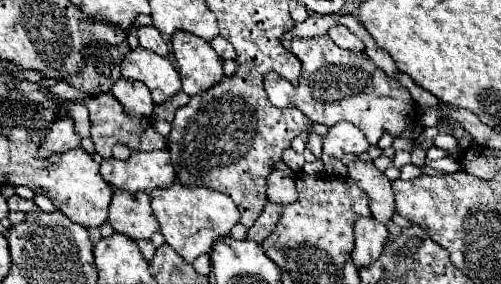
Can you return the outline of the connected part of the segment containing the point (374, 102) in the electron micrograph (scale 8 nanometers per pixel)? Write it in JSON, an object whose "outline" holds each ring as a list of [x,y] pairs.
{"outline":[[[327,34],[311,38],[297,37],[291,42],[293,54],[303,62],[299,86],[289,86],[287,80],[269,72],[265,76],[265,92],[273,106],[299,108],[317,124],[333,126],[341,120],[355,124],[369,144],[377,144],[383,132],[399,136],[415,120],[415,102],[407,88],[379,70],[365,52],[341,50]]]}

